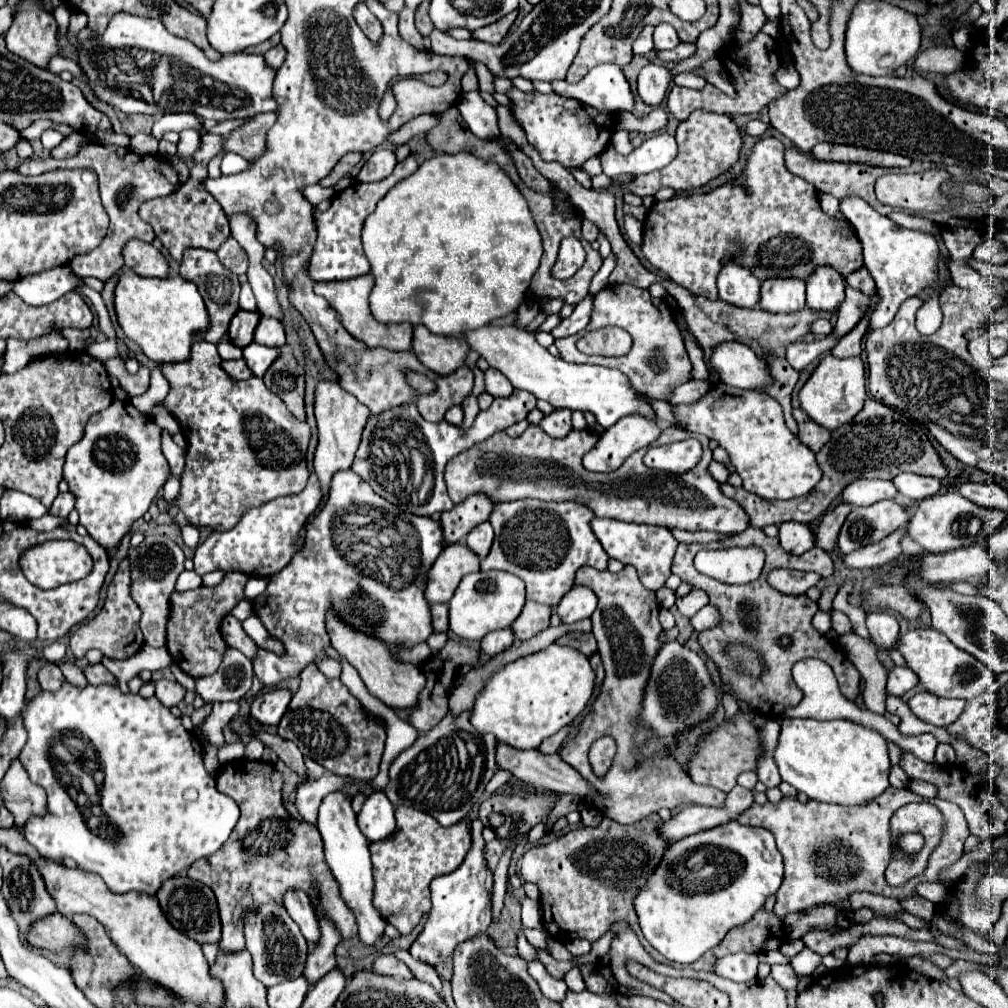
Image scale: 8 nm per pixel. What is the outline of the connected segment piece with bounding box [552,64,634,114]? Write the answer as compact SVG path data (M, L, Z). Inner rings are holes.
M600 64L592 68L584 80L570 86L564 80L552 82L554 92L566 98L576 98L600 112L632 112L634 94L618 64Z

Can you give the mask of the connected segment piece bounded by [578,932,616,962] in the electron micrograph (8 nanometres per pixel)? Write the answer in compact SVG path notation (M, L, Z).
M608 932L608 934L606 934L606 936L602 936L600 940L596 940L596 942L592 944L592 948L594 948L594 950L592 950L590 954L586 954L586 956L580 956L578 960L580 960L580 962L596 962L598 958L602 958L602 956L610 950L610 944L612 944L614 936L616 936L614 932Z

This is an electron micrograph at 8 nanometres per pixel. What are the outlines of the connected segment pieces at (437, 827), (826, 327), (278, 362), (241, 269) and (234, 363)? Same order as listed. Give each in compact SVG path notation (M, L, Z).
M412 806L396 808L396 832L378 842L370 842L372 872L374 872L374 896L372 904L386 922L394 924L400 934L412 932L412 928L430 910L430 882L436 876L450 874L460 868L466 854L470 852L470 828L460 822L444 828L430 814Z
M818 318L818 320L814 320L808 328L810 328L810 334L814 334L814 336L826 336L826 334L830 334L832 324L830 324L830 320L826 320L826 318Z
M282 346L280 356L272 362L272 366L264 374L264 384L268 390L278 394L288 410L300 418L306 420L304 414L304 372L300 364L296 362L292 348Z
M228 238L222 246L220 246L220 250L216 252L218 254L218 258L220 258L220 262L222 262L222 266L224 268L228 268L230 272L234 272L234 274L246 274L246 268L248 268L248 254L244 252L244 248L234 240L234 238Z
M222 360L222 370L234 380L248 380L252 376L248 374L248 366L244 360Z

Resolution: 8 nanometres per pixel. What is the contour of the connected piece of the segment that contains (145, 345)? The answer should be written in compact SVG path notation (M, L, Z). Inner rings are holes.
M124 268L114 288L114 310L124 334L154 362L186 360L194 332L208 328L208 314L200 292L192 282L186 282L180 276L154 280Z

